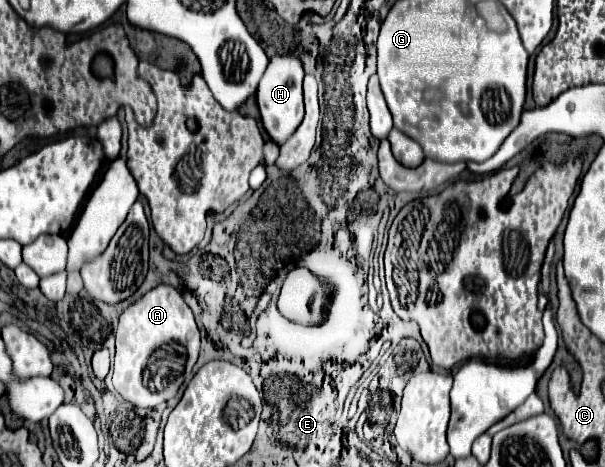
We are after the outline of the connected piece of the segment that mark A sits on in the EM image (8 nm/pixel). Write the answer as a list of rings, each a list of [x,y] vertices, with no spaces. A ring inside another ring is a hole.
[[[157,286],[151,292],[147,292],[143,298],[139,298],[135,304],[131,304],[121,316],[117,326],[117,352],[113,360],[113,386],[115,390],[133,406],[147,408],[147,392],[151,392],[143,384],[143,370],[147,366],[147,358],[163,344],[177,342],[185,346],[189,354],[189,368],[196,364],[201,337],[193,312],[183,300],[181,292],[173,286]]]

